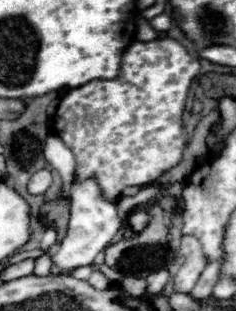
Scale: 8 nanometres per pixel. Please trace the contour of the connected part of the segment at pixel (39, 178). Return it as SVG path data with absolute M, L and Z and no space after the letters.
M35 173L35 175L29 179L29 183L27 183L27 191L29 191L31 195L43 195L43 193L49 189L51 181L53 181L51 173Z

